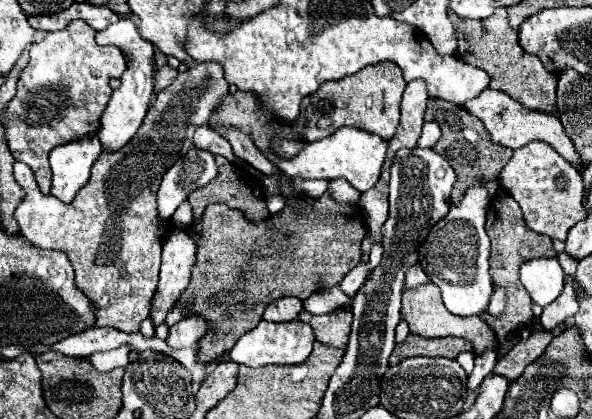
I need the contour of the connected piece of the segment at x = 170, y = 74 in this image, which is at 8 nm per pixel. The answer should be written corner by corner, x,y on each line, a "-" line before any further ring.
169,64
161,66
161,68
157,70
157,74
155,74
155,80
157,80
155,90
161,92
165,86
169,86
169,84
175,80
175,76
177,76
177,70
175,70
175,68
171,68

